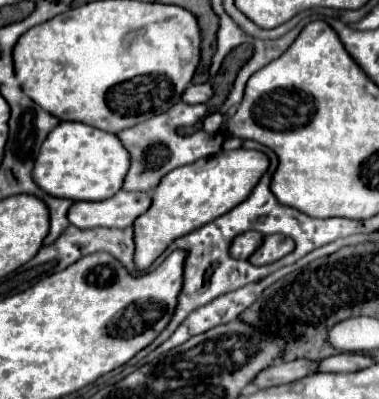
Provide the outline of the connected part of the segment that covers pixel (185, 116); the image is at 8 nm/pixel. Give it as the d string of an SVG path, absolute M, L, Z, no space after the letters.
M175 103L167 113L155 115L131 129L123 129L121 133L117 133L119 141L127 147L131 155L131 167L123 181L123 191L151 191L169 171L219 153L223 139L219 135L209 135L199 127L199 121L205 115L205 105Z

